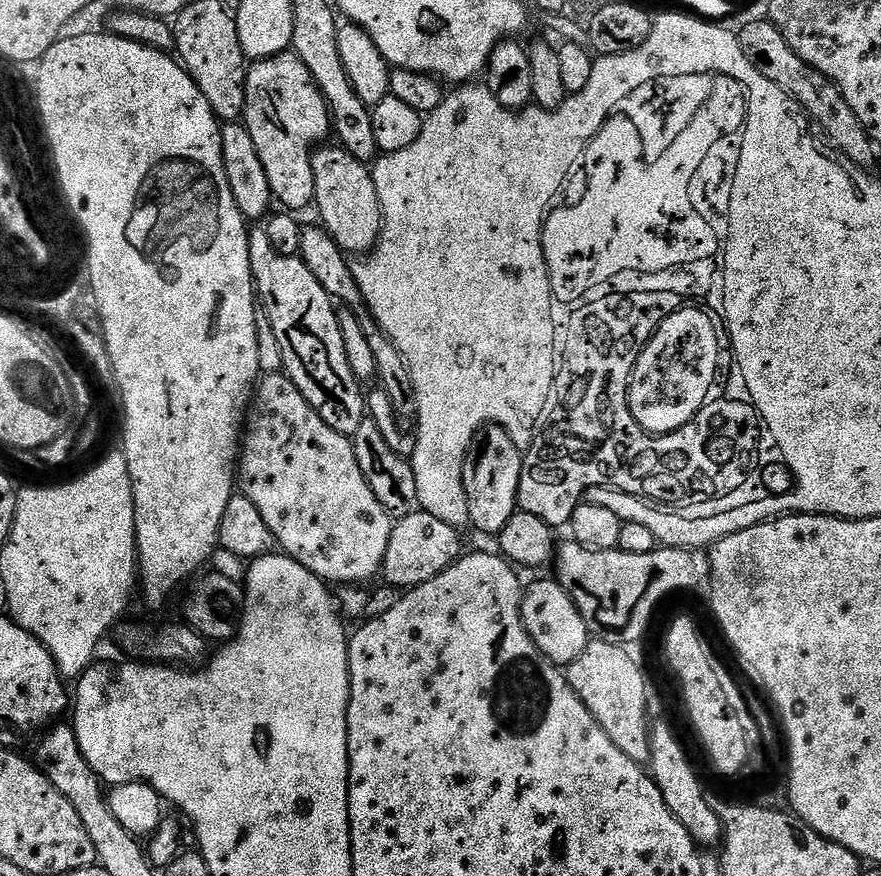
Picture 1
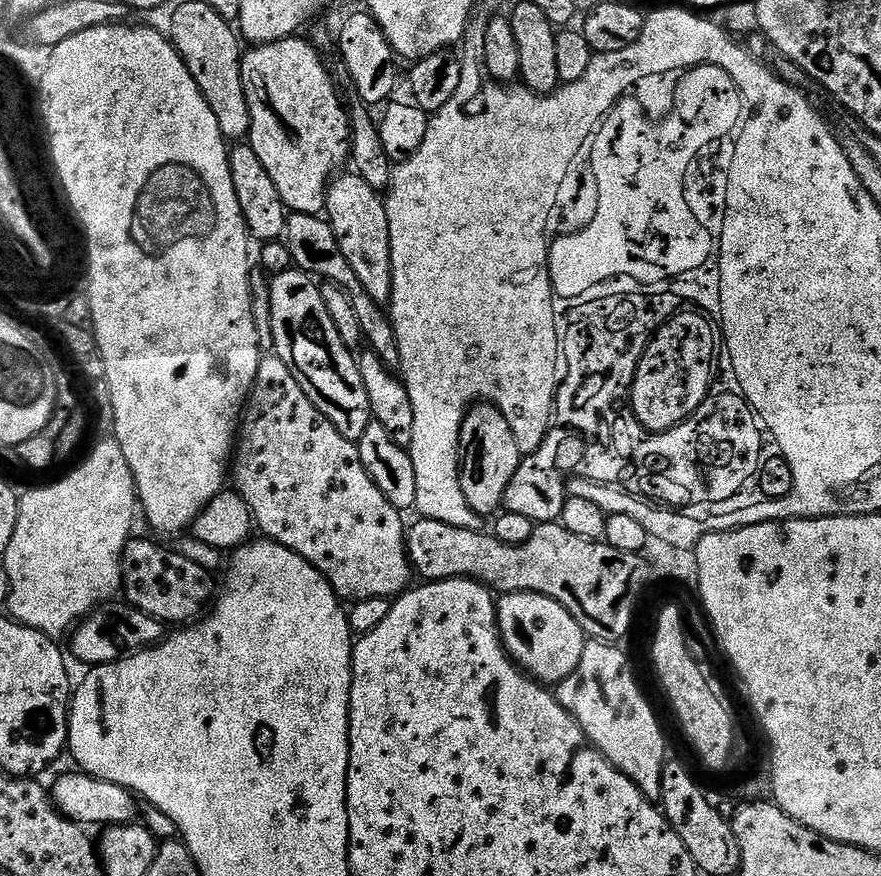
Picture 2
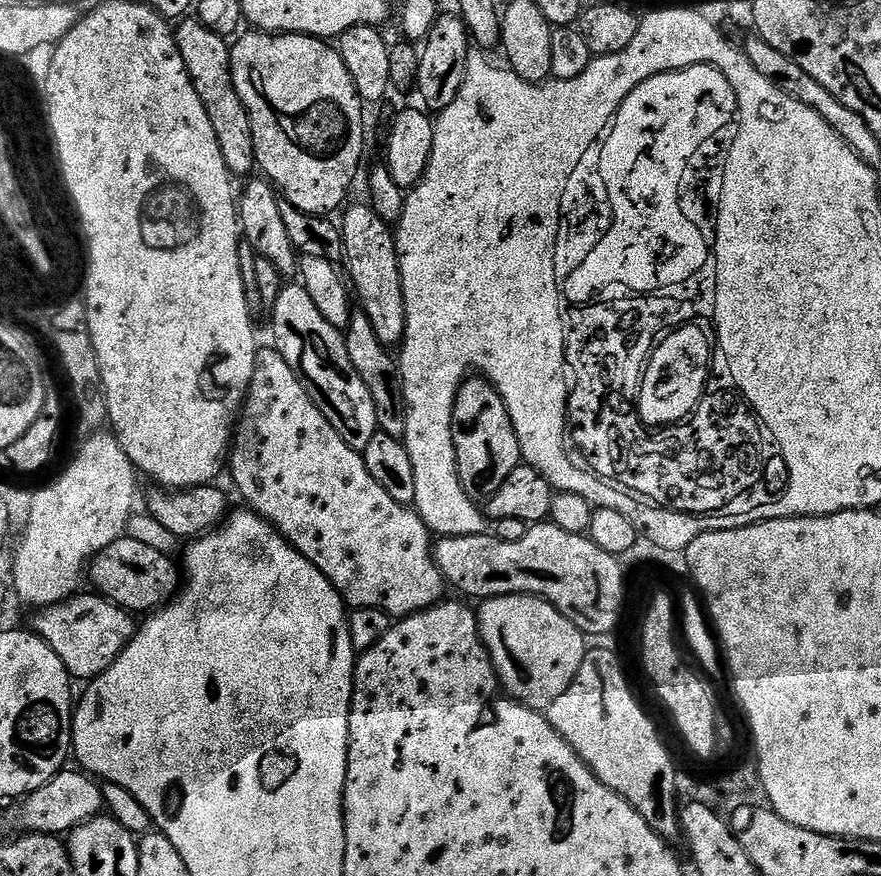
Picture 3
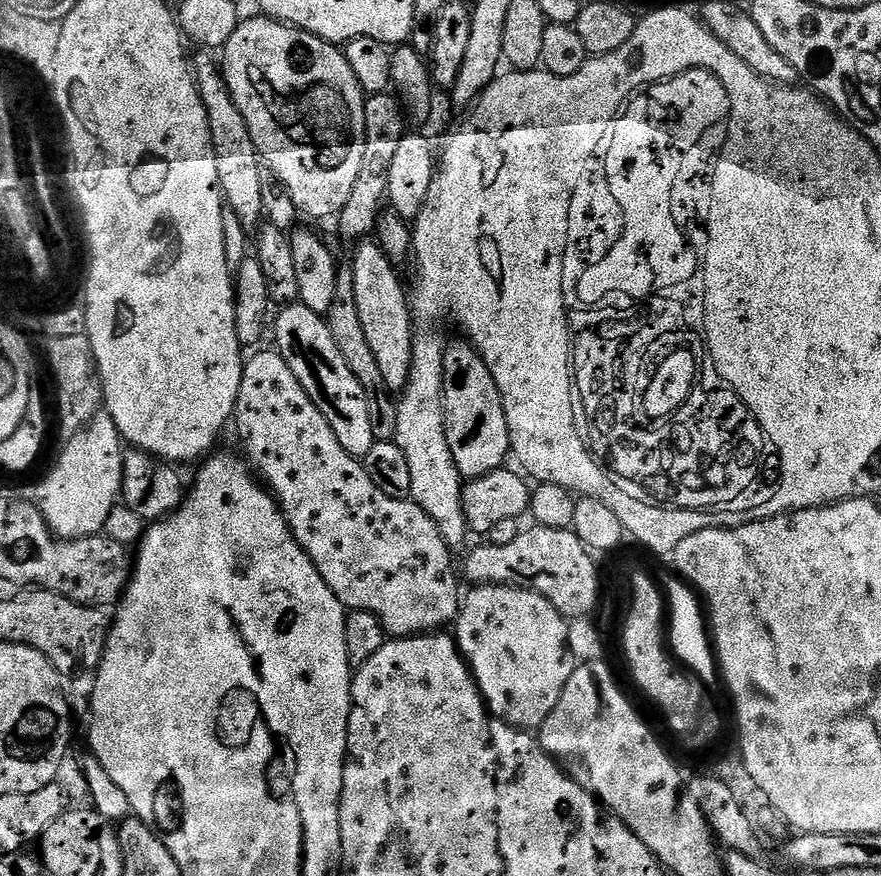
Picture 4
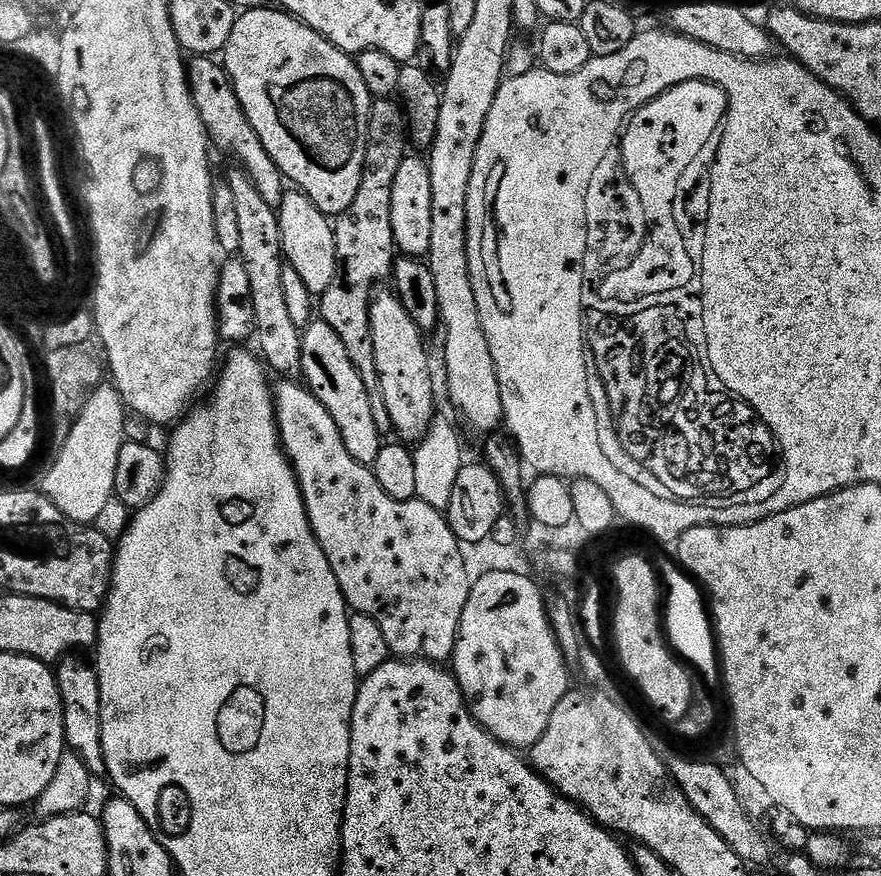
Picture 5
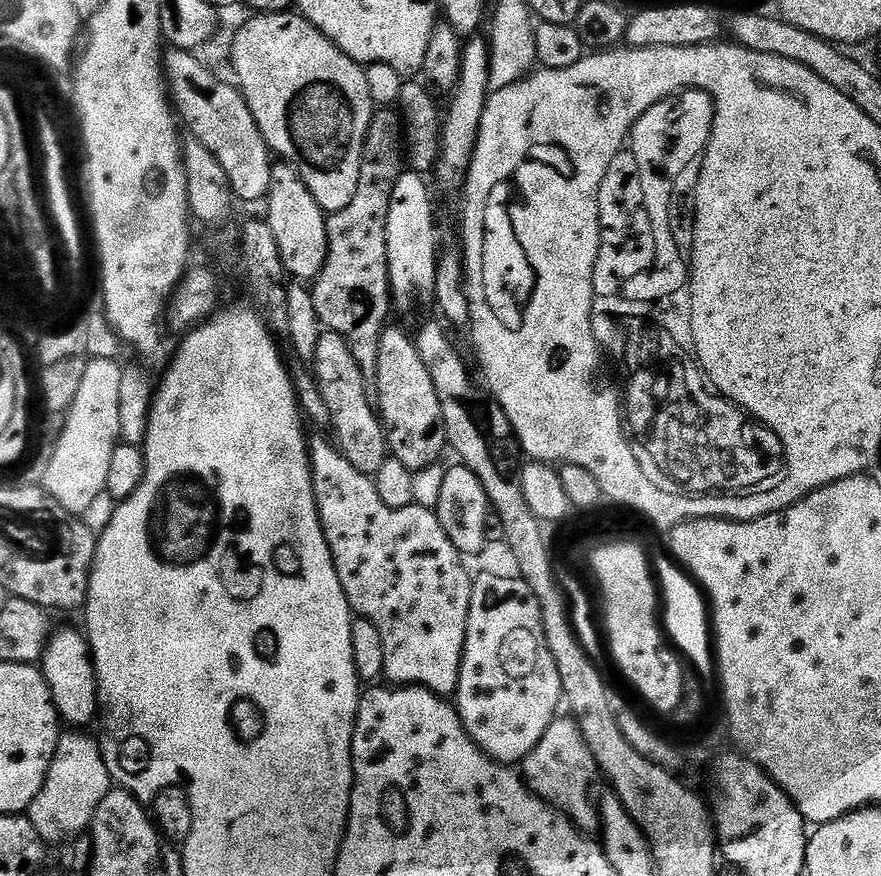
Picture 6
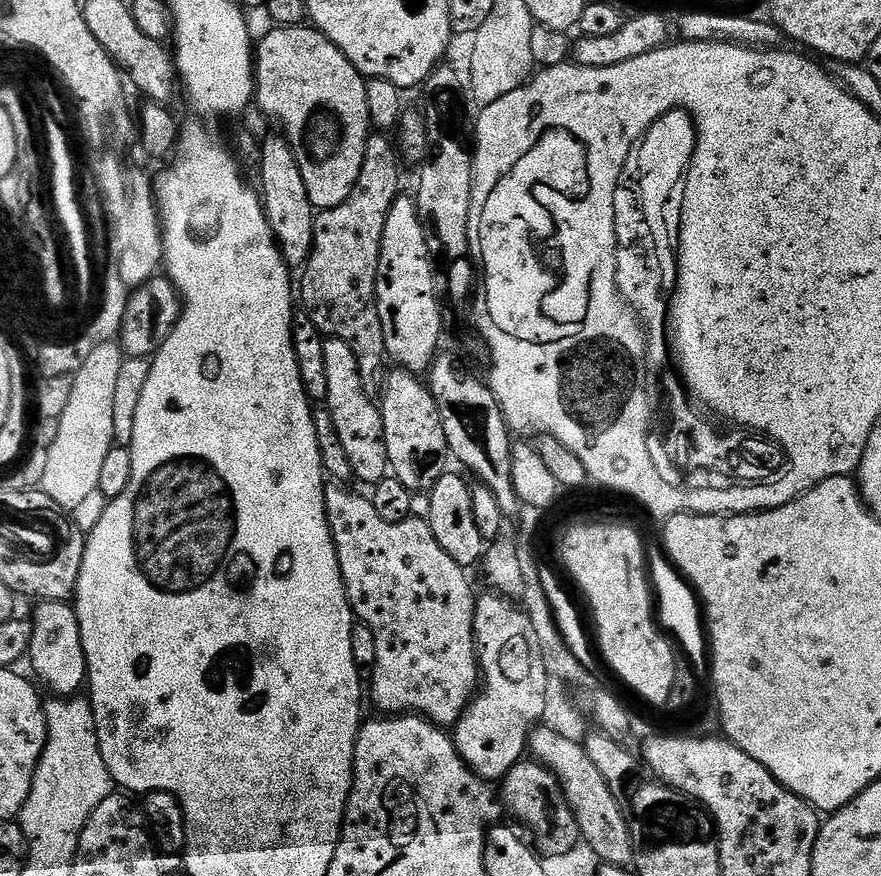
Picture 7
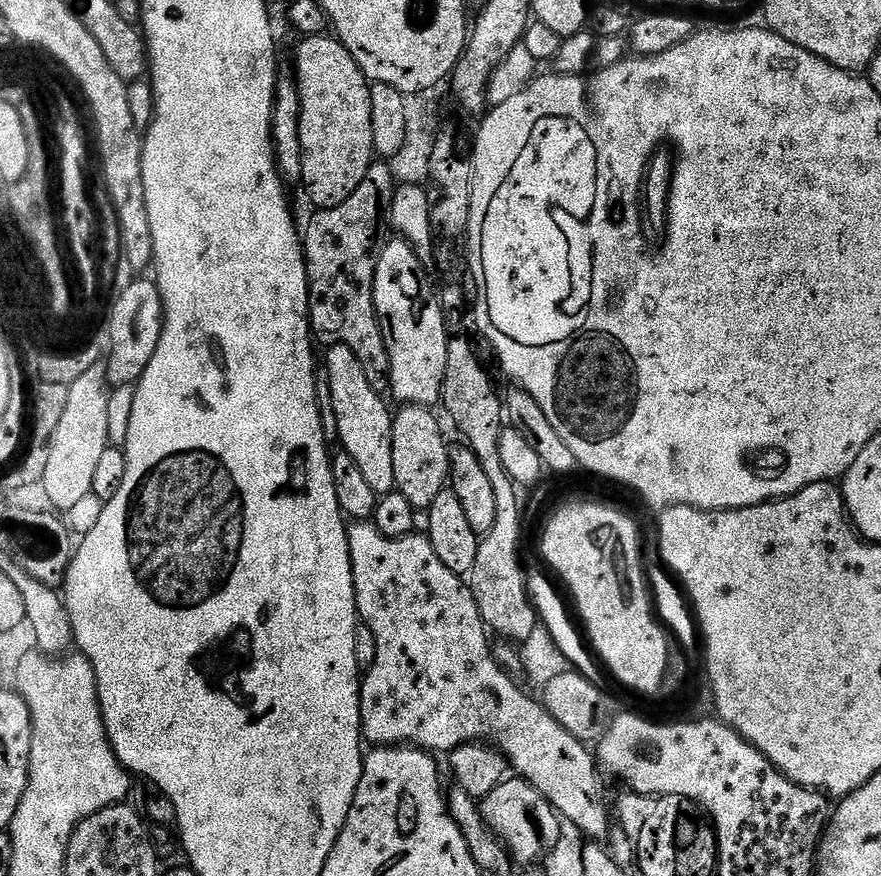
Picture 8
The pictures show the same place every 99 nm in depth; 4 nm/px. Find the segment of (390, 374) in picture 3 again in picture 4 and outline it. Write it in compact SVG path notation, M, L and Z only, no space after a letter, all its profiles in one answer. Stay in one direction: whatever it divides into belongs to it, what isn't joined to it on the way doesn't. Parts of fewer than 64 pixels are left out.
M344 266L337 271L338 286L334 306L328 311L327 322L330 334L334 334L334 343L338 350L342 350L342 358L346 358L346 366L354 370L354 378L362 382L362 390L366 390L372 405L372 417L370 418L370 430L374 430L376 441L396 439L396 404L387 388L384 387L382 369L378 366L378 358L370 351L366 342L366 334L362 334L362 322L358 322L358 306L354 302L354 274L351 267Z

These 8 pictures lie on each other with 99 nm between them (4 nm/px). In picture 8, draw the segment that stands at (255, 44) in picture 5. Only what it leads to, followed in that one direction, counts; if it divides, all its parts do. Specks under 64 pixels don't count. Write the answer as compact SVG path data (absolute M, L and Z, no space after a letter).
M331 35L306 36L296 48L296 85L300 91L300 137L302 138L302 188L308 191L308 200L313 209L333 208L354 190L358 182L366 178L366 170L374 163L374 130L372 129L372 107L370 106L370 81L354 62L346 46Z

